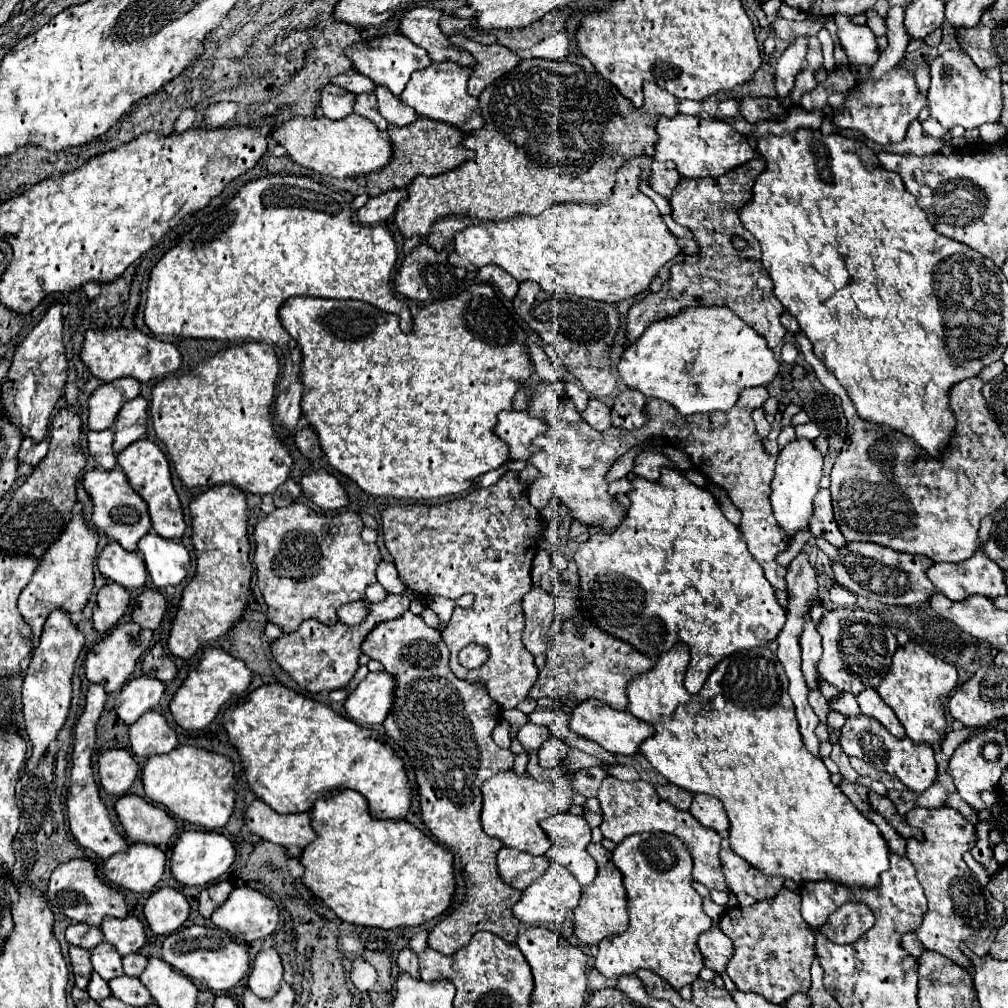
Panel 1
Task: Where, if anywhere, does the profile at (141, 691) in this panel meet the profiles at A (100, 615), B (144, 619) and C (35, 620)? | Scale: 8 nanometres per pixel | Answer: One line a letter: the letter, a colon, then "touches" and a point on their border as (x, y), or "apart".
A: apart
B: apart
C: apart

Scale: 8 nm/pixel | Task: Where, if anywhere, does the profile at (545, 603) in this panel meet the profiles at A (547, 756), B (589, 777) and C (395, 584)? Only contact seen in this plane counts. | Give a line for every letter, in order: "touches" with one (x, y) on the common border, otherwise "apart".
A: apart
B: apart
C: apart

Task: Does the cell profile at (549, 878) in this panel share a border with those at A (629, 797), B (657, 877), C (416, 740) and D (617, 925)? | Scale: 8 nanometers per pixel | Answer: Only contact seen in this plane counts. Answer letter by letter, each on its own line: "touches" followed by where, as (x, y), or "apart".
A: apart
B: apart
C: touches (512, 908)
D: touches (579, 901)

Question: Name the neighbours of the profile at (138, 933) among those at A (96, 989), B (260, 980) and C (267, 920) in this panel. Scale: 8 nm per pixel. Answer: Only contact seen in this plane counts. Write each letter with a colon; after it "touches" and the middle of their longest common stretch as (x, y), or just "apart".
A: apart
B: apart
C: apart

